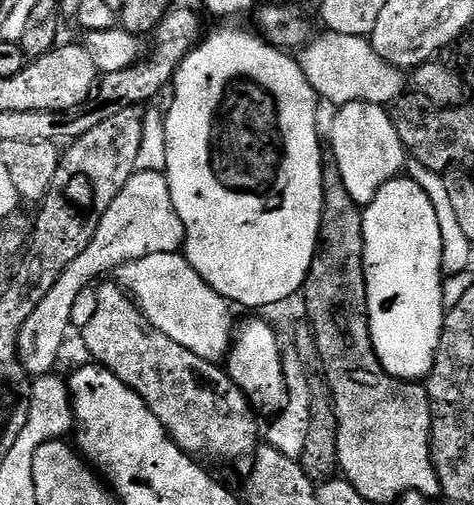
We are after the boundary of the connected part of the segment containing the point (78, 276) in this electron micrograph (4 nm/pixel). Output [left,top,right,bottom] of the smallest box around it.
[17,171,185,378]

